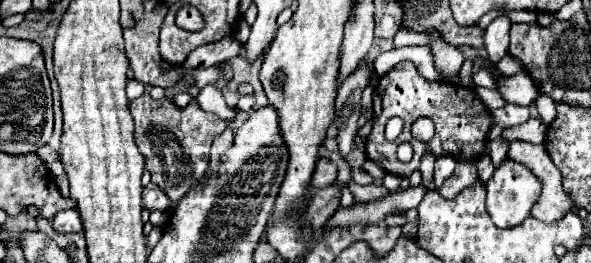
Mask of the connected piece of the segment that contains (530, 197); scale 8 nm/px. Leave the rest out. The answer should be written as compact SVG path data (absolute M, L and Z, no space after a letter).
M506 158L492 174L492 178L486 182L486 190L488 190L488 198L486 198L486 208L488 208L488 214L492 216L492 222L498 226L498 228L514 228L518 224L522 224L534 204L538 202L540 198L540 192L542 192L542 180L524 164L512 160L512 158Z

